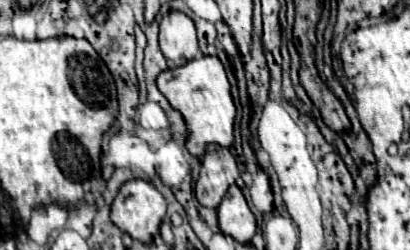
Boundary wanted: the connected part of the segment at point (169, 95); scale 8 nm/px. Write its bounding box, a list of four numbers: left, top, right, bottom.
[157,57,235,157]

